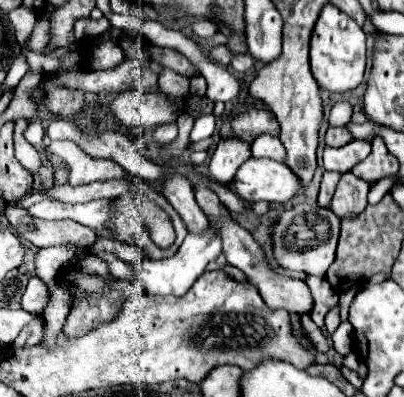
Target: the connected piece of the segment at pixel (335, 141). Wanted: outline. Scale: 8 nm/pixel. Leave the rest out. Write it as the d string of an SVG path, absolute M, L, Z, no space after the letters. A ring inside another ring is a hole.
M338 126L338 128L328 128L326 138L324 138L326 146L332 146L332 148L344 146L344 144L348 144L348 142L352 142L352 140L354 140L354 136L352 136L352 134L350 134L344 126Z

